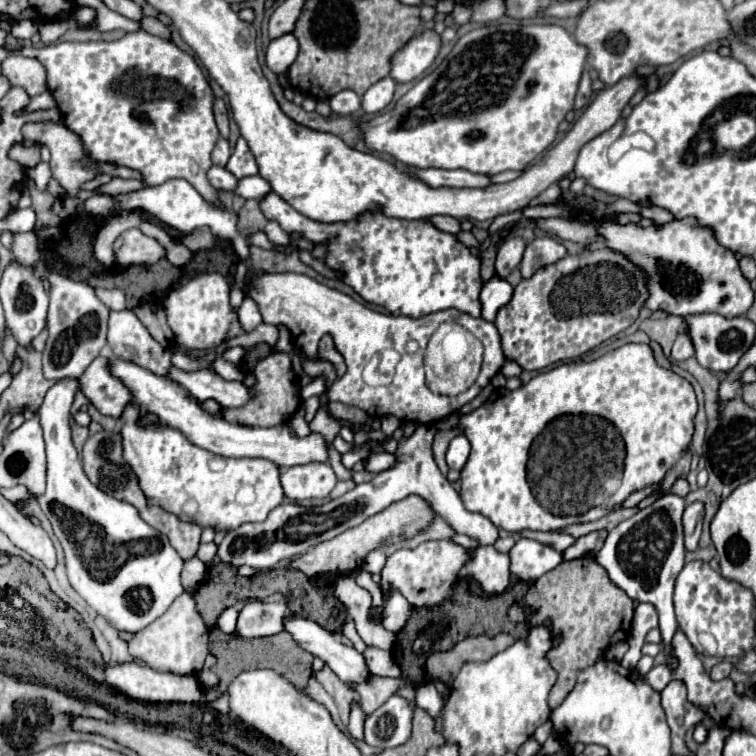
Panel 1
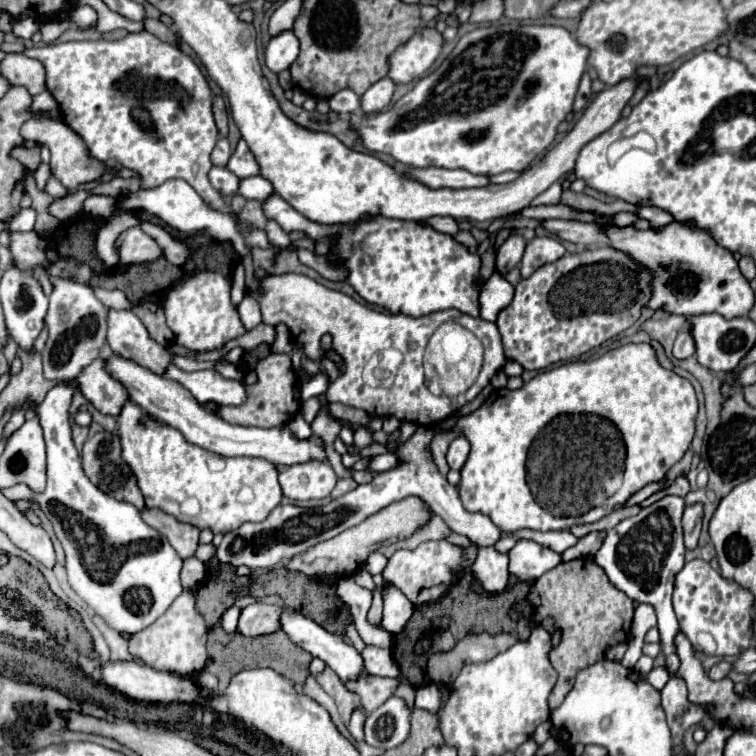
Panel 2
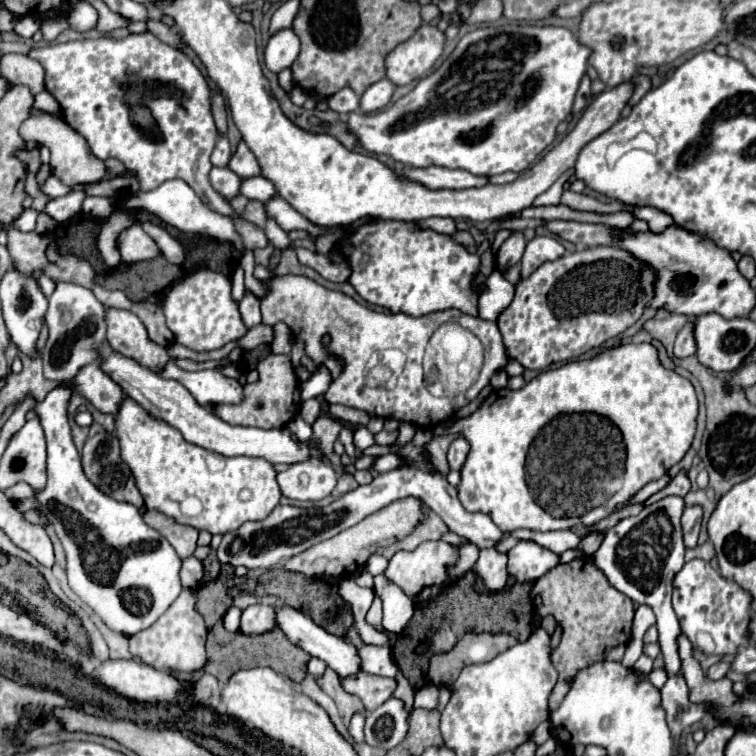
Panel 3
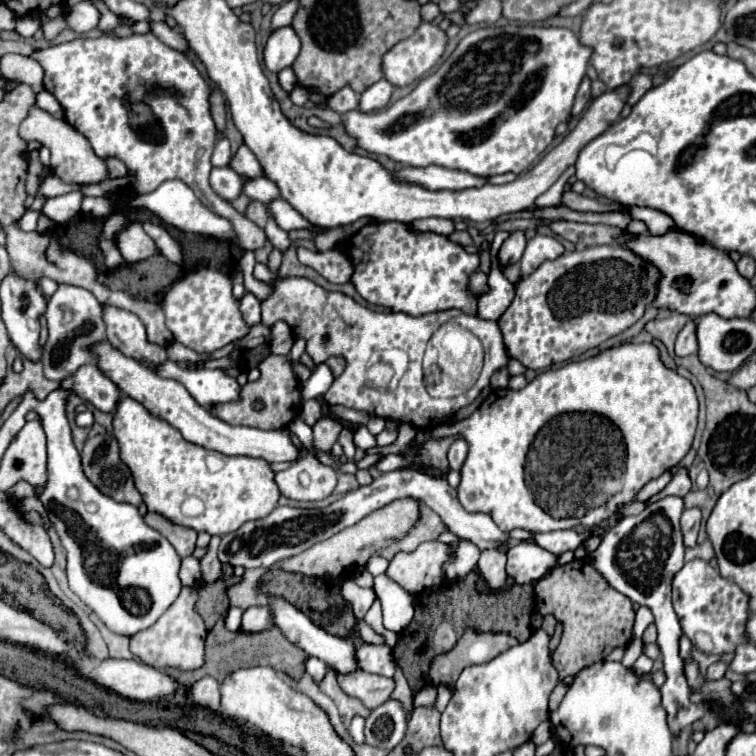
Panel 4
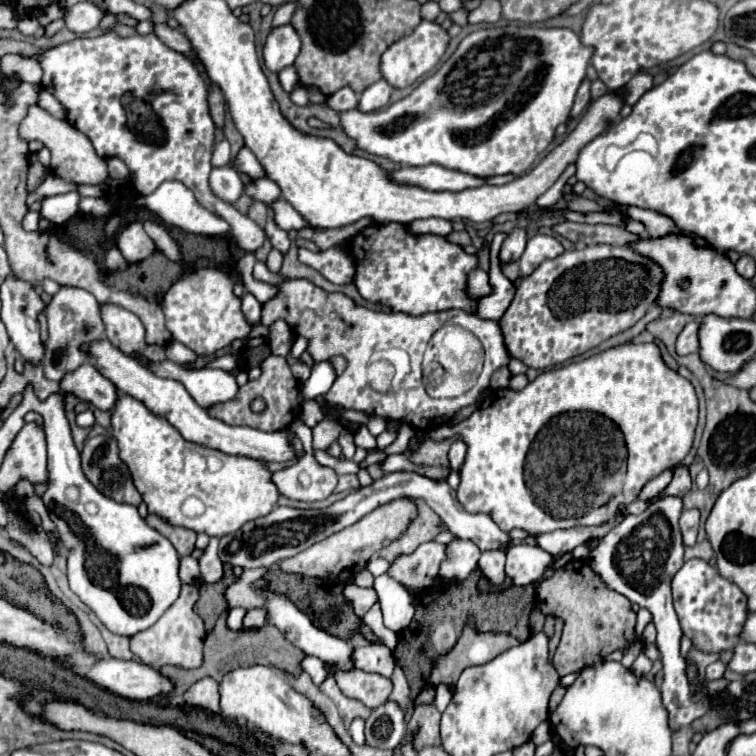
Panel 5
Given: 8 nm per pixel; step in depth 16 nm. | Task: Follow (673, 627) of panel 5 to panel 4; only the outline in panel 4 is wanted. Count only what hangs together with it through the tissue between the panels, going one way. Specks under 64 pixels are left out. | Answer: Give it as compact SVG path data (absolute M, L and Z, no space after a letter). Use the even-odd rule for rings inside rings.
M666 496L664 500L652 502L642 514L626 516L602 538L600 546L590 554L596 572L608 580L608 586L624 594L638 606L646 606L654 614L658 630L658 648L664 660L664 684L660 686L662 704L668 712L670 730L678 734L682 728L692 726L706 714L706 704L694 704L690 700L690 686L684 676L684 660L678 652L678 640L682 636L676 612L672 608L672 576L684 566L684 544L680 532L680 514L684 510L682 498Z

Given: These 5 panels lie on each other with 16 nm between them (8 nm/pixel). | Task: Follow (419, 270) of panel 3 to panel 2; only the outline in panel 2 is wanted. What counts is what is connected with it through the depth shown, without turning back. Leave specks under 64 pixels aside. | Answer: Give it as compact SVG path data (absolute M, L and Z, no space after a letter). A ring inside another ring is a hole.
M278 194L270 196L264 204L268 218L274 218L284 232L302 230L312 240L328 234L340 234L330 248L330 260L340 260L348 268L346 282L370 304L378 304L392 314L424 316L438 310L456 308L464 314L478 316L478 272L480 256L474 256L466 246L458 244L450 234L436 232L418 222L388 220L382 216L368 216L358 226L322 226L300 212L296 212Z

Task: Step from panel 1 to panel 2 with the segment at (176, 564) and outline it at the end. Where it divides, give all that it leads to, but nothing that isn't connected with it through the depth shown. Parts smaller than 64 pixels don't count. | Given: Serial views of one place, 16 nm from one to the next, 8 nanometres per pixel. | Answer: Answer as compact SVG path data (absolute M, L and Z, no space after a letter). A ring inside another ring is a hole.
M72 380L60 382L54 386L42 404L38 404L34 410L40 418L40 424L44 428L46 448L48 448L48 484L46 490L36 496L36 502L40 504L46 518L52 522L54 532L58 540L64 546L66 552L66 570L68 570L68 582L72 590L116 632L136 634L144 628L148 628L152 622L156 622L168 606L180 596L182 584L180 584L180 568L182 558L176 554L176 550L170 546L170 542L154 528L150 528L136 506L128 502L120 502L104 492L100 492L84 474L78 450L70 436L70 422L68 422L68 408L72 402L72 394L76 392L76 384ZM138 542L152 542L154 546L130 546Z

